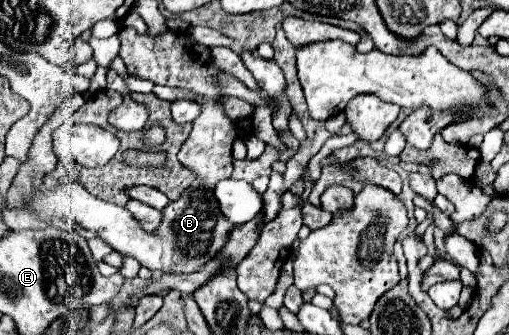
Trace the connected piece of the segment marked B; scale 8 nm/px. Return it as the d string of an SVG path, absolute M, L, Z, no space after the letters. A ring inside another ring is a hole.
M123 27L119 31L119 41L121 41L121 59L125 61L125 67L127 67L127 73L131 77L139 77L139 79L149 79L153 81L155 85L167 85L167 87L181 87L185 91L191 93L191 97L185 97L185 99L191 99L195 103L201 105L201 113L199 117L193 121L193 129L191 129L191 135L187 137L187 141L183 143L181 151L177 153L177 159L181 165L185 165L189 171L195 173L195 181L189 185L187 191L183 191L183 195L169 203L163 211L163 221L161 225L153 231L153 233L147 233L139 227L137 219L125 209L125 207L119 207L119 205L113 205L113 203L107 203L107 201L101 201L97 197L93 197L89 191L85 191L83 185L79 183L67 183L67 185L61 185L57 187L55 191L49 191L49 189L43 189L43 191L35 191L33 193L33 203L31 207L37 209L37 215L41 219L45 219L47 223L51 223L53 219L61 217L61 219L73 219L77 221L81 227L85 229L91 229L91 231L97 231L99 237L109 243L115 251L119 253L127 253L135 259L141 261L141 265L145 265L147 269L151 271L169 271L169 273L195 273L199 271L209 259L217 257L219 251L225 247L227 243L227 237L229 233L233 231L233 223L229 223L225 219L225 215L221 215L221 209L219 209L219 203L215 199L215 185L221 181L221 179L227 179L233 171L233 157L231 157L231 145L233 141L237 139L237 133L235 133L235 125L233 121L225 115L225 109L221 105L221 99L223 97L229 97L227 93L223 93L219 89L219 67L215 67L213 59L211 59L211 49L209 47L197 47L195 43L191 43L183 33L175 33L175 31L165 31L161 35L149 35L149 33L143 33L139 35L133 27Z

